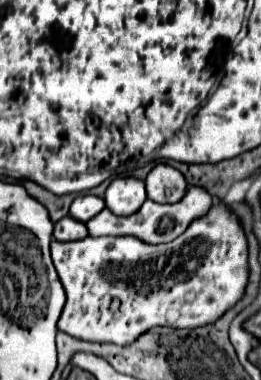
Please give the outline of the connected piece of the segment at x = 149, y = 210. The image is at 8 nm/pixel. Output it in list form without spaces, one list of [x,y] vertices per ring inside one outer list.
[[[188,186],[184,198],[176,204],[156,204],[152,200],[146,200],[142,204],[142,208],[130,216],[116,216],[108,208],[104,208],[98,216],[88,220],[86,226],[88,226],[90,236],[124,236],[124,234],[130,234],[130,236],[136,236],[144,242],[160,244],[160,242],[172,242],[174,238],[178,238],[188,228],[188,224],[194,218],[204,216],[210,210],[210,206],[212,206],[212,196],[206,188]]]

